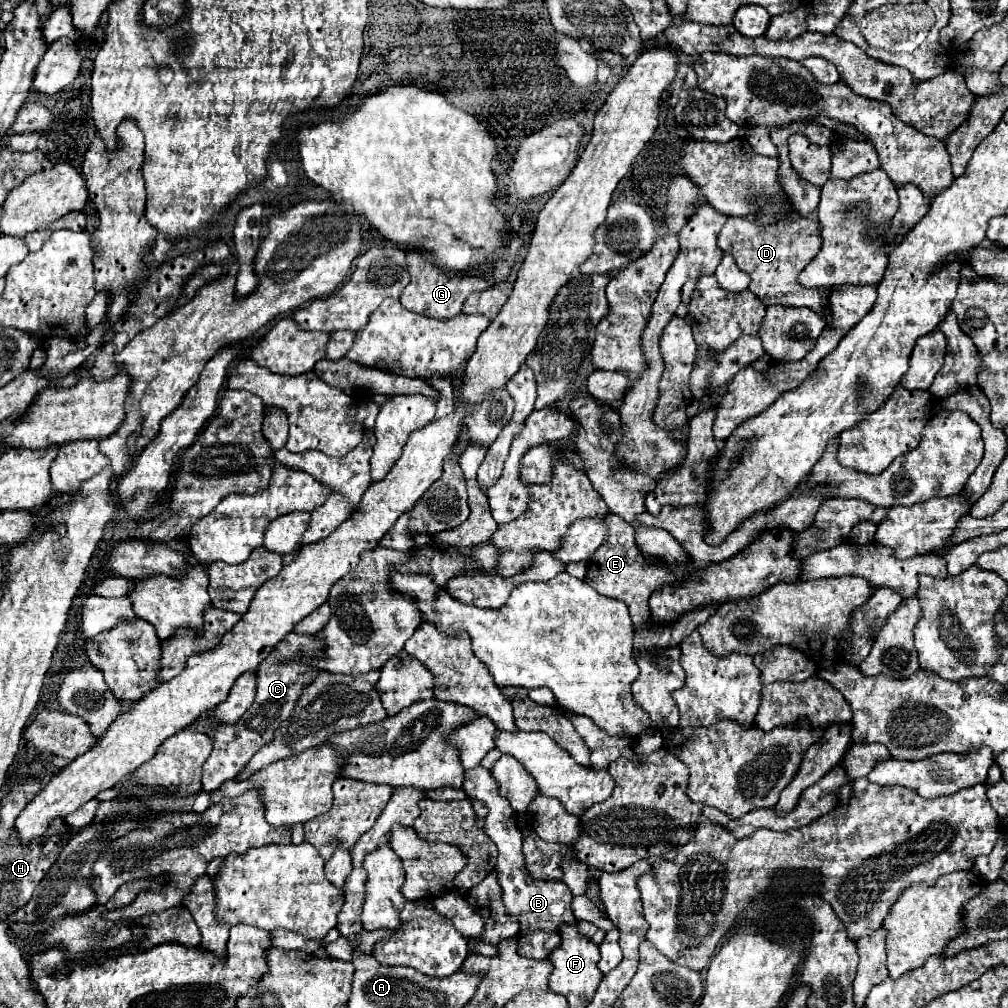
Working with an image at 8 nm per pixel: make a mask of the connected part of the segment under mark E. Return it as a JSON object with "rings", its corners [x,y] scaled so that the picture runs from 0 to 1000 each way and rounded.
{"rings":[[[603,510],[601,522],[605,526],[603,534],[591,546],[591,550],[587,550],[587,554],[583,556],[581,577],[587,583],[591,583],[595,589],[617,595],[623,601],[627,617],[629,617],[629,641],[635,641],[635,643],[663,641],[663,639],[671,641],[679,631],[688,627],[696,617],[700,617],[706,609],[710,609],[710,605],[702,605],[702,601],[698,601],[698,605],[683,605],[683,609],[679,609],[679,613],[675,613],[671,621],[659,621],[655,625],[647,625],[647,621],[643,621],[643,593],[647,591],[647,585],[655,585],[659,577],[667,577],[667,569],[663,569],[663,565],[655,562],[643,562],[643,558],[635,552],[635,546],[631,546],[629,526],[627,522],[623,522],[623,518],[619,518],[619,514],[611,510]]]}

